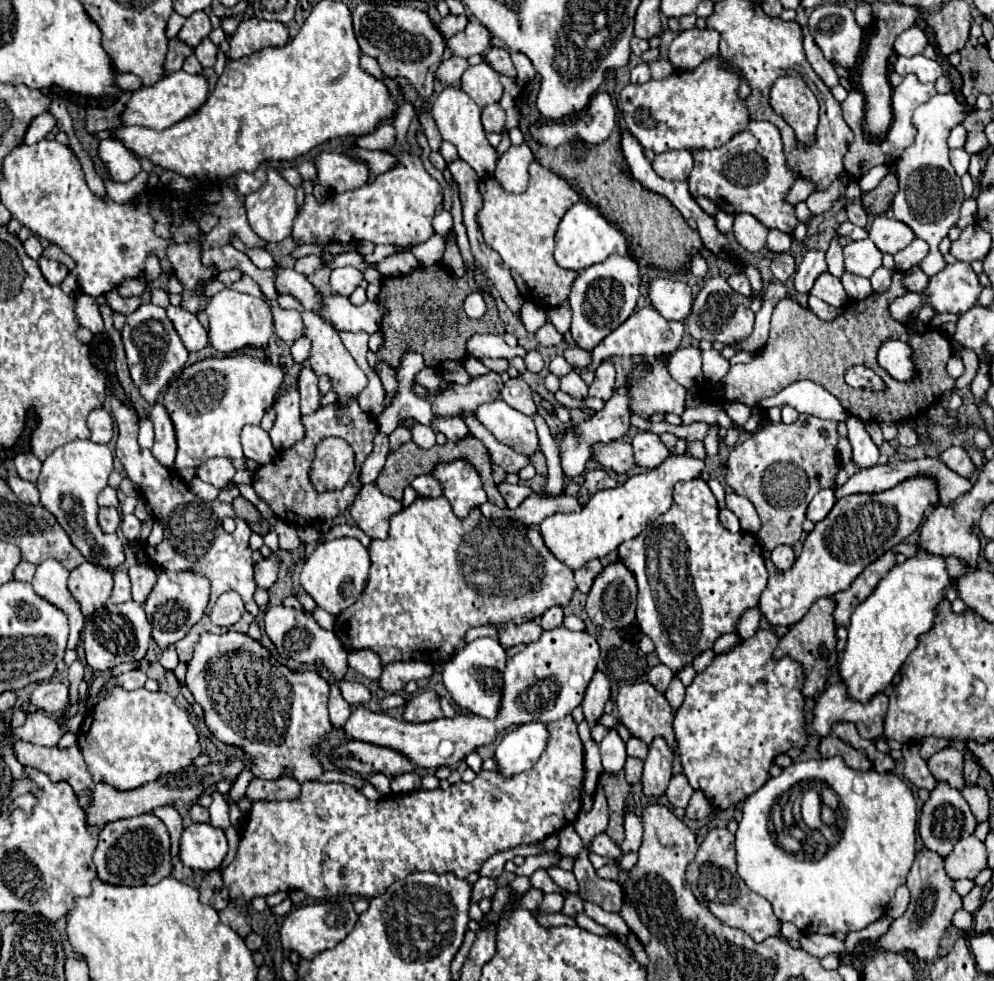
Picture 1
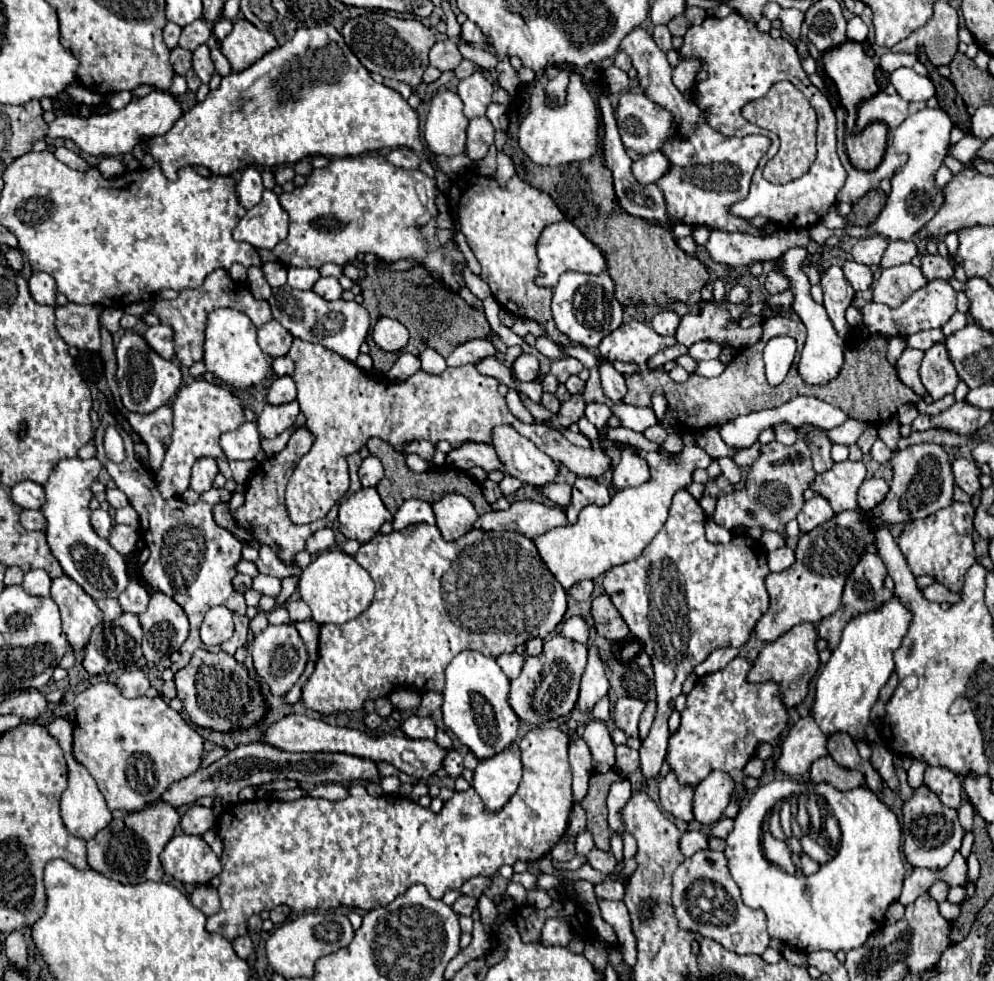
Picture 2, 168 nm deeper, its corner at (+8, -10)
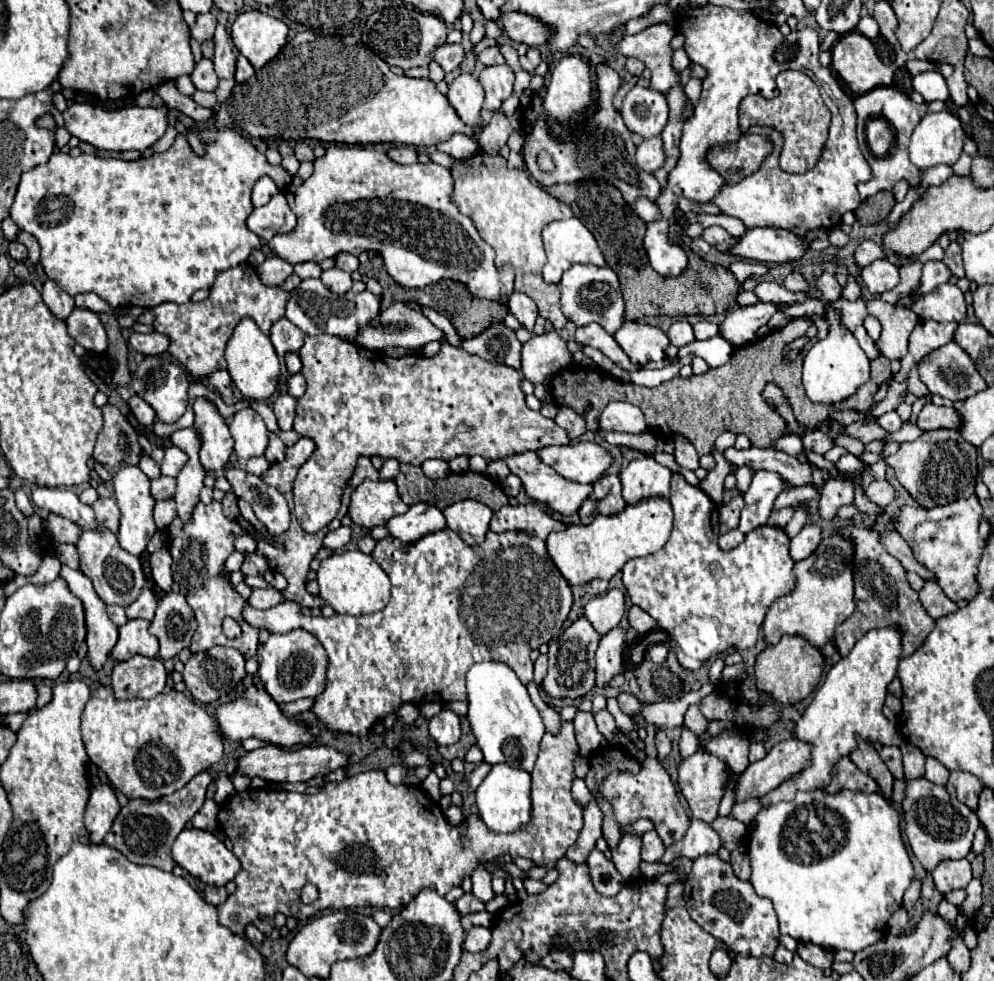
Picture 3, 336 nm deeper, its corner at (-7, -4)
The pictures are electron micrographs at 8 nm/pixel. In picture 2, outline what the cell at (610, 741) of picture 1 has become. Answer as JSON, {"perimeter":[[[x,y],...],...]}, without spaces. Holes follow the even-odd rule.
{"perimeter":[[[590,721],[586,725],[586,731],[582,739],[588,743],[590,753],[592,753],[592,763],[594,771],[606,773],[614,767],[614,743],[610,739],[610,733],[602,721]]]}

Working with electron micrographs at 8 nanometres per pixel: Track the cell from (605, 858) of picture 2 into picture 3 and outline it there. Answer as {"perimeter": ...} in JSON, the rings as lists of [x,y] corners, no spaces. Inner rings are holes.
{"perimeter":[[[623,835],[621,843],[612,850],[611,861],[615,863],[617,871],[623,875],[625,881],[633,881],[641,875],[639,851],[641,851],[641,837],[631,837],[631,835]]]}

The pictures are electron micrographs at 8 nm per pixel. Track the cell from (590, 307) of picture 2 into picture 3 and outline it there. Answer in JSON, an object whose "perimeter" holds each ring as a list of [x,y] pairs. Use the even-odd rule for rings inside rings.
{"perimeter":[[[573,265],[563,273],[559,281],[561,289],[561,309],[569,321],[577,327],[599,323],[609,335],[613,335],[625,323],[625,299],[621,293],[621,283],[617,273],[611,267],[595,267],[595,265]]]}

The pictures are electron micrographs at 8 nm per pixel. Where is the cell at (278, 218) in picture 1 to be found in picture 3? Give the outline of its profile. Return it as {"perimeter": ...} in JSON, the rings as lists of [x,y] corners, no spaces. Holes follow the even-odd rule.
{"perimeter":[[[283,193],[273,195],[267,205],[253,209],[247,219],[247,227],[263,241],[271,241],[279,233],[289,233],[295,229],[295,225],[297,217],[291,211]]]}

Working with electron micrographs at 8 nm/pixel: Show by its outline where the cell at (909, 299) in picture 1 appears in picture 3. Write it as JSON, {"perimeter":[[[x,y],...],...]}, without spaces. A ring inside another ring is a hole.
{"perimeter":[[[943,283],[933,291],[915,299],[911,307],[919,319],[933,319],[933,321],[957,321],[961,323],[967,315],[967,305],[963,291],[953,283]]]}

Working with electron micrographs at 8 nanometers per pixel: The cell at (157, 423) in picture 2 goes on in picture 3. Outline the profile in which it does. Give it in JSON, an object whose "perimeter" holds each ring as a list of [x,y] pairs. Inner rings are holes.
{"perimeter":[[[133,395],[129,401],[129,407],[131,407],[131,411],[133,411],[133,415],[137,417],[137,421],[141,423],[141,425],[145,425],[145,427],[151,427],[151,425],[155,425],[157,421],[159,421],[159,417],[157,417],[157,413],[155,413],[155,409],[151,407],[151,405],[147,405],[141,397],[137,397],[137,395]]]}

